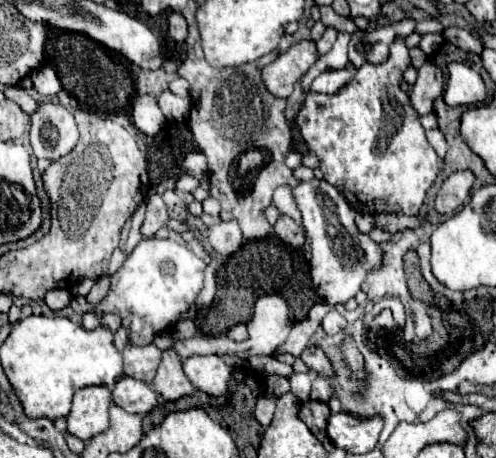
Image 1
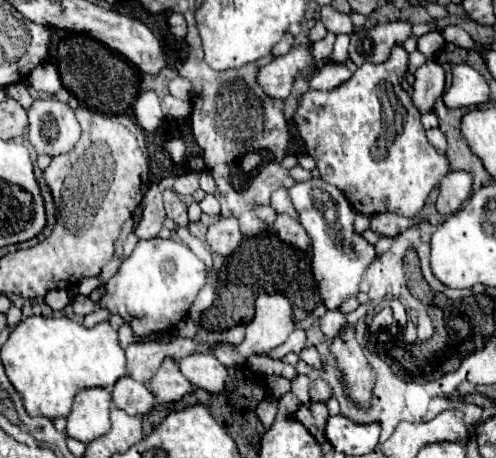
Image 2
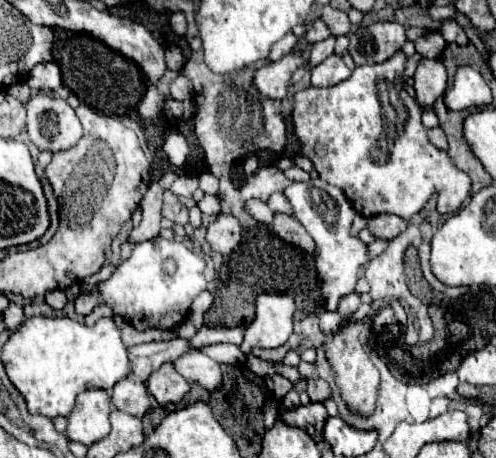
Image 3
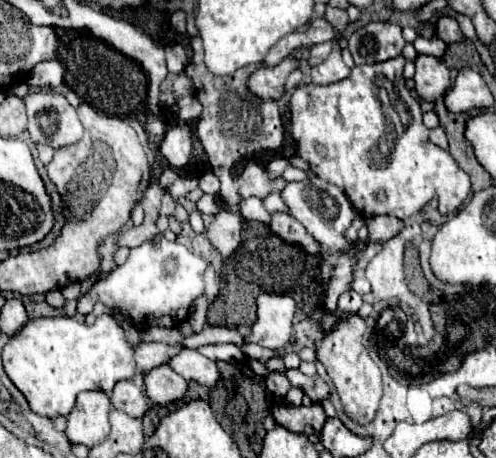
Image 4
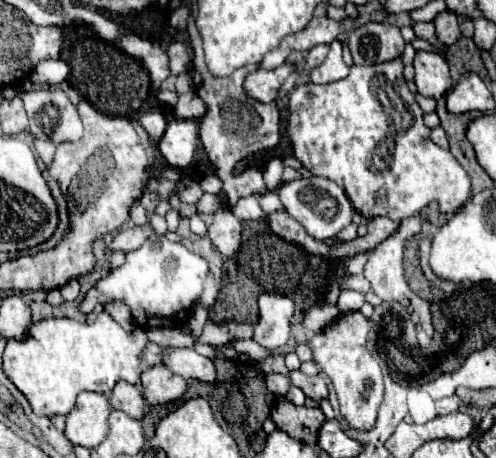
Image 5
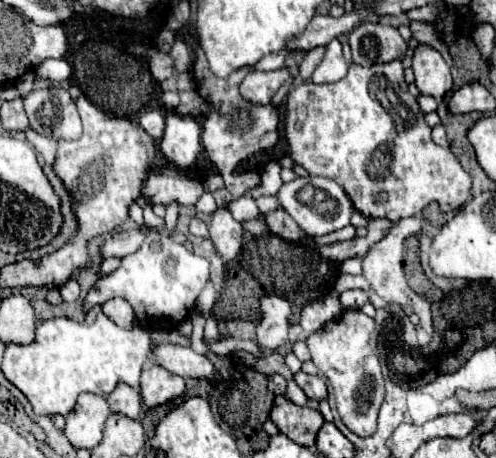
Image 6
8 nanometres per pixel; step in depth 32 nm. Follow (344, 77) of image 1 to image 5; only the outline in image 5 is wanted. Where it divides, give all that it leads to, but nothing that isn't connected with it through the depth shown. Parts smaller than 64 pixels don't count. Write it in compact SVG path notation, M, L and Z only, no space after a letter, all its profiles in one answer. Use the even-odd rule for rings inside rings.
M337 39L333 40L330 43L326 62L316 68L314 84L330 84L330 82L342 80L344 76L348 76L348 72L350 72L350 68L342 60L342 43Z

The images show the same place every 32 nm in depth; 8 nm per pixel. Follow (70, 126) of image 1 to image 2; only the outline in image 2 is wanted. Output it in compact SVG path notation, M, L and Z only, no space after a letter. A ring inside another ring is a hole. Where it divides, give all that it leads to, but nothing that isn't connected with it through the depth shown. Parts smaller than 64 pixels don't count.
M40 98L28 110L30 144L38 156L60 156L70 152L80 138L74 110L54 98Z

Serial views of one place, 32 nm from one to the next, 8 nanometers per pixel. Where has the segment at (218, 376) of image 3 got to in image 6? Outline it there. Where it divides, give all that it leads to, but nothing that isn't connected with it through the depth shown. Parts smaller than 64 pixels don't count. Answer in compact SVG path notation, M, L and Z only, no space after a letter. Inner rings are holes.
M154 344L154 360L172 374L178 374L182 378L200 378L200 380L214 378L212 362L186 346Z

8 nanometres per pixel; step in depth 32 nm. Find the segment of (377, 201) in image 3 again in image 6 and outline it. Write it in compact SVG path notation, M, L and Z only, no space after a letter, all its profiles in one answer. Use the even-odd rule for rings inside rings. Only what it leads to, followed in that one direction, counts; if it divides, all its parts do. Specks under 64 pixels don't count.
M400 60L368 68L350 64L348 76L332 84L304 82L288 94L286 108L286 138L292 160L304 166L312 176L326 176L338 182L352 200L354 208L366 218L388 218L398 222L422 212L422 208L432 200L438 202L442 212L454 212L471 197L472 178L452 156L450 148L442 148L432 142L430 126L424 122L424 112L404 82L404 68ZM382 90L386 90L390 102L388 108L384 108L378 100Z

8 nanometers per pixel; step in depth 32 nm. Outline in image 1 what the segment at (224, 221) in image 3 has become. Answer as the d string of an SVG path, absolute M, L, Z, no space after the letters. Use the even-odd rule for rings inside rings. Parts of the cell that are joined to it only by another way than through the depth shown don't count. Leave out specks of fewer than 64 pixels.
M230 220L230 222L220 222L212 226L208 232L208 242L214 248L214 252L222 256L234 254L242 246L242 232L238 228L238 222Z

